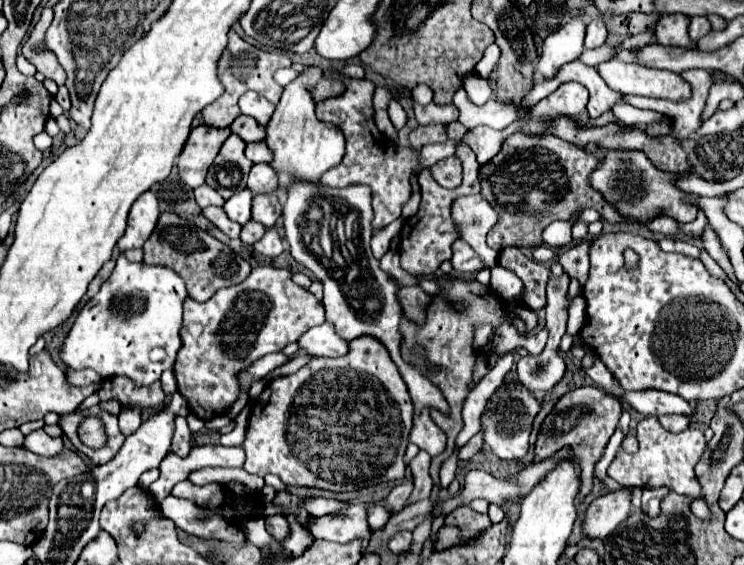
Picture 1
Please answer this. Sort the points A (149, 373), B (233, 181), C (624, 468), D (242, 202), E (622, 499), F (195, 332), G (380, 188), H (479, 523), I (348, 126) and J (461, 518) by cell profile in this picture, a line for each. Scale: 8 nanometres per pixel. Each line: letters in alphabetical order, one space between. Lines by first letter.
A
B
C
D
E
F
G I
H J

